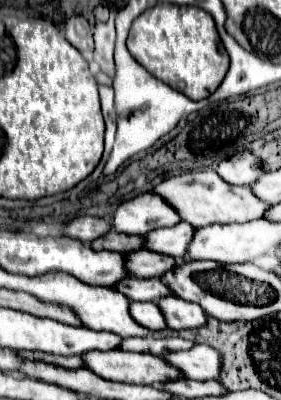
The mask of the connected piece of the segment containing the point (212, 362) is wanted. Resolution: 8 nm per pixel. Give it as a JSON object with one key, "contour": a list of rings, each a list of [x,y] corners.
{"contour":[[[195,344],[191,350],[179,350],[179,352],[167,352],[161,354],[167,364],[173,368],[179,368],[185,378],[193,380],[213,380],[219,376],[221,368],[221,356],[217,350],[205,344]]]}

